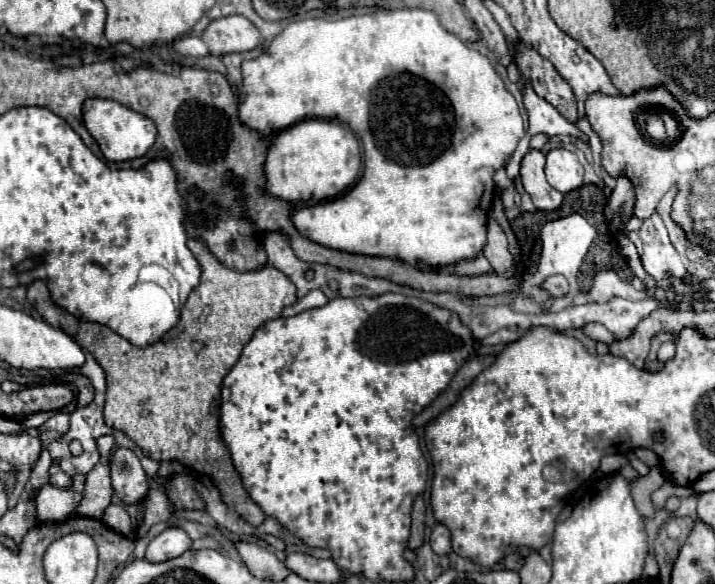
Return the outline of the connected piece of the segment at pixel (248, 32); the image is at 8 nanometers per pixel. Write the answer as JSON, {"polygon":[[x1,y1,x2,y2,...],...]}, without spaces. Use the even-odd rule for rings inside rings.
{"polygon":[[231,15,211,21,201,39,209,45,209,55,227,55,255,49,259,43,259,31,247,21,247,17]]}

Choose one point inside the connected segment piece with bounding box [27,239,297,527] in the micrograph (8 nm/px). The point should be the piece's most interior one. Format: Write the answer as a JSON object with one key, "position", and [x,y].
{"position":[166,396]}

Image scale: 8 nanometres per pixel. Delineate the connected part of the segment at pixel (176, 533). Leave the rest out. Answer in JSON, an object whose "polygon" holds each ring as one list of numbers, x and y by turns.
{"polygon":[[169,527,163,533,159,533,147,547,145,559,151,563,161,563,169,561,175,557,181,557,185,551,189,551,193,545,191,537,179,529,179,527]]}

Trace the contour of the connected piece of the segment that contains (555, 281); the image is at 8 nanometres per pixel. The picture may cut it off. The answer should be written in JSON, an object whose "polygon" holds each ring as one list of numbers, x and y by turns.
{"polygon":[[551,275,551,277,547,277,547,279,541,283,541,287,543,287,551,297,563,297,563,295,567,293,567,289,569,289,567,279,565,279,563,275]]}

